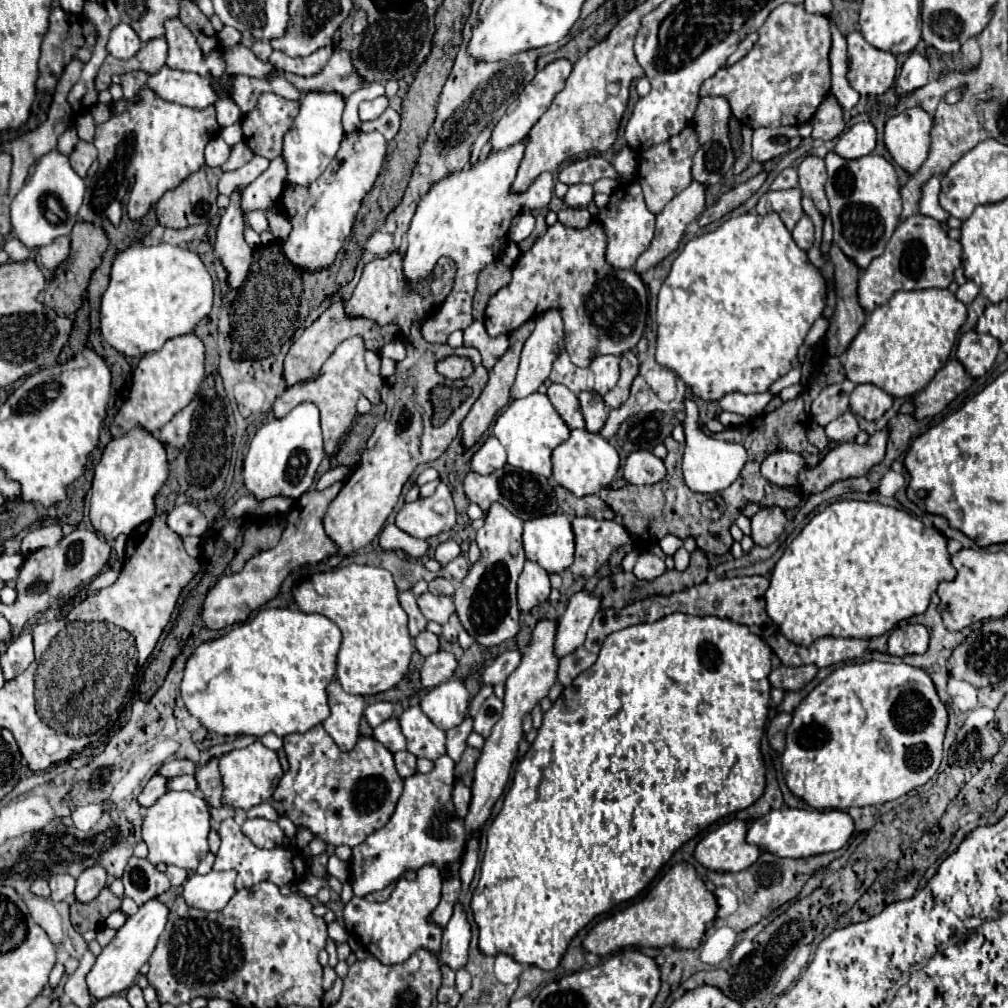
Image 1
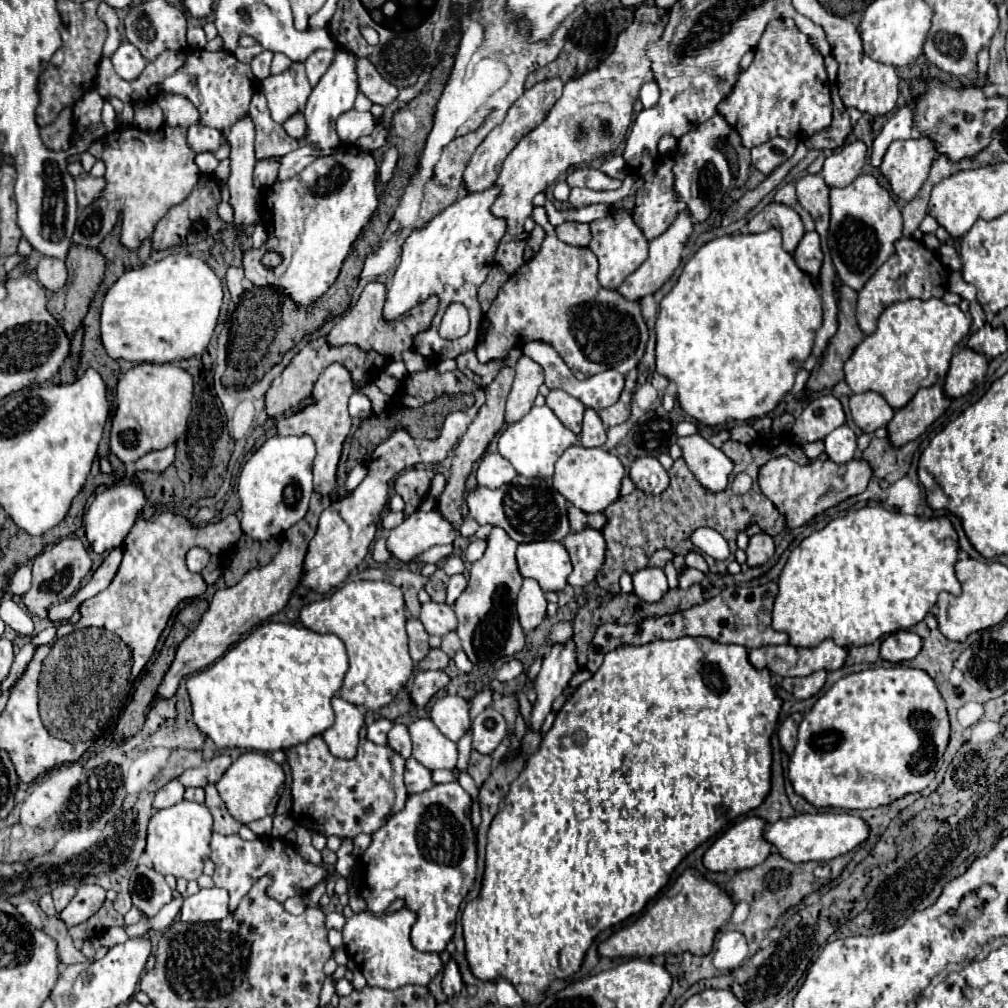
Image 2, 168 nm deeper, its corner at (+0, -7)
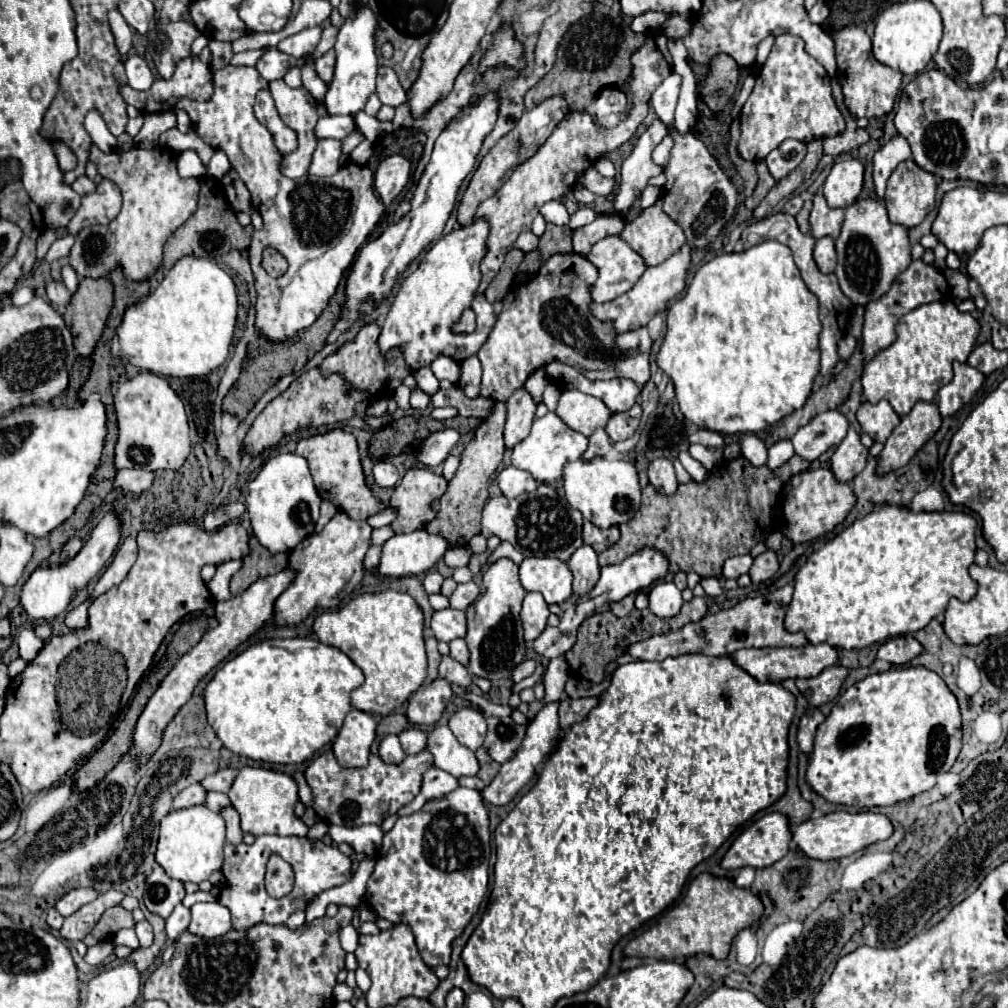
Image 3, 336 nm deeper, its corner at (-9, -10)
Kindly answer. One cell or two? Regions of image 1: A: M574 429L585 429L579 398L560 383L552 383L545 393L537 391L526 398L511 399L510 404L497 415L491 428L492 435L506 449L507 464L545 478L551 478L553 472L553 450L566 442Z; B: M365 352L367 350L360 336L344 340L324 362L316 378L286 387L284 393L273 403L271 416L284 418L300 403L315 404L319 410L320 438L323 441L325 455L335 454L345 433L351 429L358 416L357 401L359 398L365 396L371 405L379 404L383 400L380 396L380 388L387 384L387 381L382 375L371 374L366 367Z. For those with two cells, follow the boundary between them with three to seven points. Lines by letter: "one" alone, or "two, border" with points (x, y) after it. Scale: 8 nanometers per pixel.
A: two, border (546, 392), (549, 401), (570, 431)
B: one

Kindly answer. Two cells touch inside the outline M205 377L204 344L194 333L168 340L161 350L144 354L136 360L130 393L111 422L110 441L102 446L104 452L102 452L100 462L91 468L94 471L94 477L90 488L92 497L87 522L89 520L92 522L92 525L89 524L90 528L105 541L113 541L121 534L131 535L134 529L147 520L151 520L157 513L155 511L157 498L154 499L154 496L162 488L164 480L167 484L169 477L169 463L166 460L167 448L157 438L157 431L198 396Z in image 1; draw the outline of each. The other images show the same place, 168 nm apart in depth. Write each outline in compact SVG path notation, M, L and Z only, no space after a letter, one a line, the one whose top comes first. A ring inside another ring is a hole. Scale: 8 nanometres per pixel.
M194 333L177 336L165 342L161 350L144 354L135 362L130 393L111 422L110 439L121 438L133 428L157 433L198 396L205 377L204 344Z
M133 428L121 438L113 438L102 446L102 458L92 466L94 477L90 488L90 510L87 522L90 528L105 541L113 541L121 534L131 535L133 530L157 513L155 504L158 490L166 484L169 477L167 448L157 438L157 433L150 433L142 428Z

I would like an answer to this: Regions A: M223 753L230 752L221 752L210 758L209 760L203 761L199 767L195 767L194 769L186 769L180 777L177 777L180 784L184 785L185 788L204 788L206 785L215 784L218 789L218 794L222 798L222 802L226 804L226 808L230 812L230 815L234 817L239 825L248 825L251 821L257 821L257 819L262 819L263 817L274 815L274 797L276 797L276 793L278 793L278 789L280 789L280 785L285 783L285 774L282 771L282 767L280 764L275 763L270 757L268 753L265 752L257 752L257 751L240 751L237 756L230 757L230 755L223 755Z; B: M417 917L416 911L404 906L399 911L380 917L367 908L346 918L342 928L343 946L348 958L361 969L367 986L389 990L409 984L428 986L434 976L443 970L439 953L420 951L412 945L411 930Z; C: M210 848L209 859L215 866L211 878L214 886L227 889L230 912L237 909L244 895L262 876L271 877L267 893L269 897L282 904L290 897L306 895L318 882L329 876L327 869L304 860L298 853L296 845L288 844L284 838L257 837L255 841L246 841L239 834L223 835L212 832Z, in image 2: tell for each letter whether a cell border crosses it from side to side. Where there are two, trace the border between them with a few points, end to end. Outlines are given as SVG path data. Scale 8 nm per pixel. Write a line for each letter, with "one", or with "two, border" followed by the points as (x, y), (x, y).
A: two, border (234, 757), (225, 771), (214, 783)
B: one
C: one

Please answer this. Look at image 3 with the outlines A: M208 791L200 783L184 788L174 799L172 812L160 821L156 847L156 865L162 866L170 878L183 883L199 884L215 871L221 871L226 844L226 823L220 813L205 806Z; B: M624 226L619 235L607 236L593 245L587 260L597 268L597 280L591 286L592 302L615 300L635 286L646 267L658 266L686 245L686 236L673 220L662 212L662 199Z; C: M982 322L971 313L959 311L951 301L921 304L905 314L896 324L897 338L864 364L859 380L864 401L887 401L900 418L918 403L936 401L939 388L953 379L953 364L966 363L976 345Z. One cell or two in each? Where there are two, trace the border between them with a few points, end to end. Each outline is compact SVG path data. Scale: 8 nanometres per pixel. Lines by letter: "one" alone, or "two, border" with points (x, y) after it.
A: two, border (204, 805), (198, 804), (174, 809)
B: two, border (617, 235), (642, 259), (646, 266)
C: one

